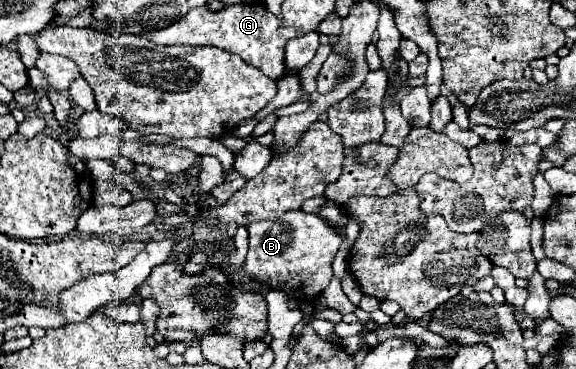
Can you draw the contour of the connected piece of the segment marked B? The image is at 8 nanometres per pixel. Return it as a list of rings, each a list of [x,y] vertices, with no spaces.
[[[301,209],[289,211],[279,219],[261,219],[249,223],[249,253],[243,273],[263,283],[265,291],[279,289],[287,299],[313,301],[319,297],[333,277],[333,257],[341,245],[339,233],[317,215],[303,213]]]

